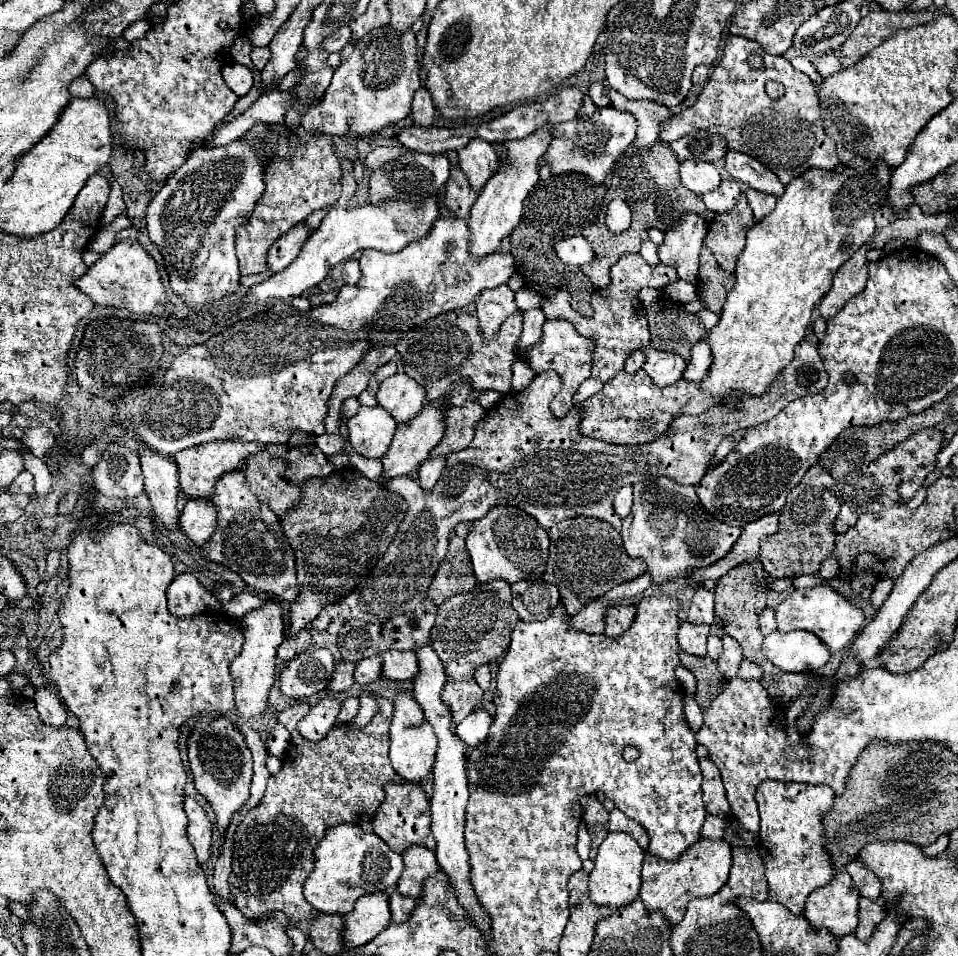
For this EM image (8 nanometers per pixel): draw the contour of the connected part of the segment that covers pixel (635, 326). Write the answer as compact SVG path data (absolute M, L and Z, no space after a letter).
M623 254L621 260L617 260L611 266L611 282L607 288L599 288L595 294L589 298L589 308L587 312L579 314L571 306L571 294L566 289L559 289L555 296L545 298L541 304L547 319L565 318L569 320L575 330L581 336L587 336L593 340L593 362L591 362L591 376L577 388L573 396L573 404L579 406L593 394L597 394L607 380L611 380L617 372L623 370L623 364L631 352L637 348L649 346L649 330L647 330L647 316L643 310L643 304L639 304L639 290L645 287L663 289L669 282L677 280L677 272L671 266L657 264L649 266L641 258L641 254Z

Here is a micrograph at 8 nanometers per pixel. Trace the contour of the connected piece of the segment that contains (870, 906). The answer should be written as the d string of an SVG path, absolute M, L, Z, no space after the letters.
M859 898L859 926L855 930L859 940L867 940L871 932L877 928L877 924L883 920L883 916L885 908L881 906L881 902Z

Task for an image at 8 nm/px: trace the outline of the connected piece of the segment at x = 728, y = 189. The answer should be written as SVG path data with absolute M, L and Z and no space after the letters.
M721 180L719 188L709 194L703 194L703 202L711 212L727 212L741 196L741 188L735 180Z

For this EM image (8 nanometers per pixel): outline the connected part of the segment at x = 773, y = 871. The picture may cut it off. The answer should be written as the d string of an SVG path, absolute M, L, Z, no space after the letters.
M763 780L757 788L757 804L761 816L759 856L765 862L765 876L769 882L769 898L781 902L793 914L803 914L807 896L833 880L835 868L827 850L823 848L823 814L833 806L835 792L825 784L799 784Z

